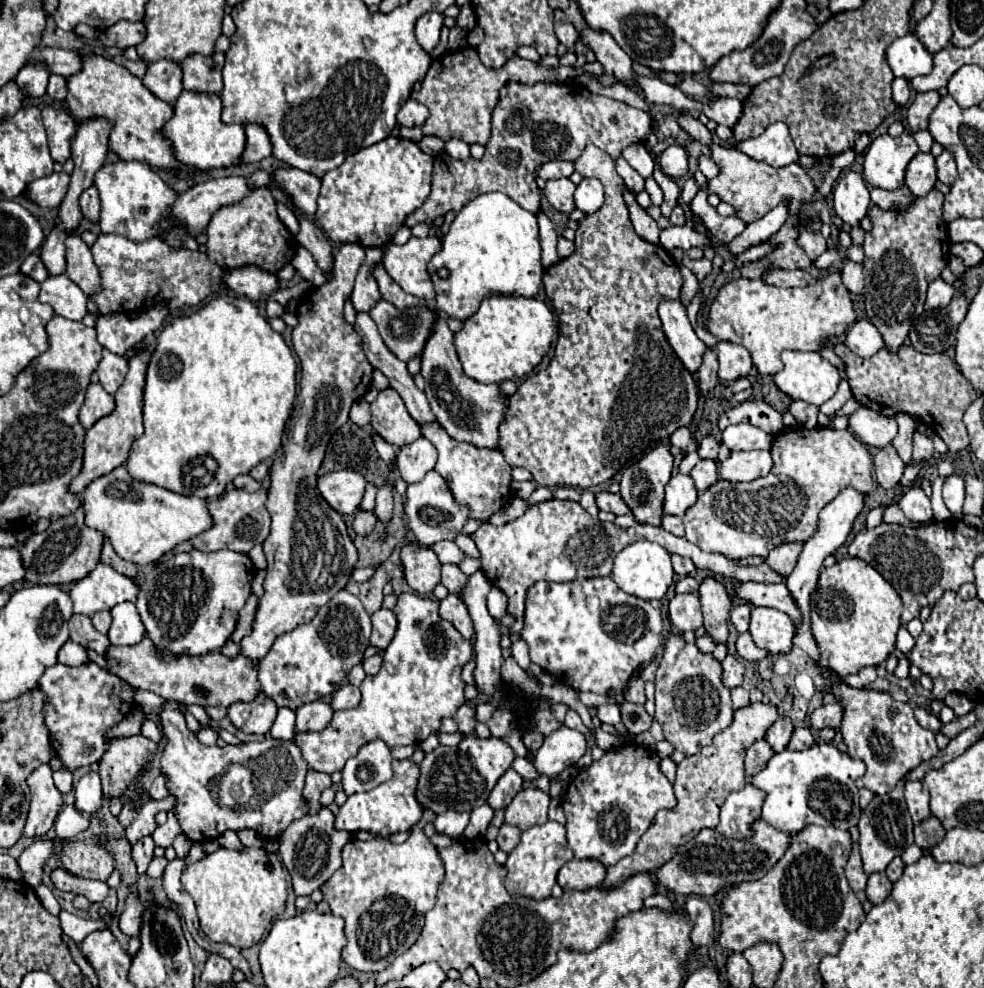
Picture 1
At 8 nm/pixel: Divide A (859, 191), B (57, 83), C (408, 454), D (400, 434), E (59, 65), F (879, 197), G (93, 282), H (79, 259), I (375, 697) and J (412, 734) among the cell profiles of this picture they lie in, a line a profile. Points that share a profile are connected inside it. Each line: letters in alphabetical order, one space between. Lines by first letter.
A
B
C
D
E
F
G H
I J

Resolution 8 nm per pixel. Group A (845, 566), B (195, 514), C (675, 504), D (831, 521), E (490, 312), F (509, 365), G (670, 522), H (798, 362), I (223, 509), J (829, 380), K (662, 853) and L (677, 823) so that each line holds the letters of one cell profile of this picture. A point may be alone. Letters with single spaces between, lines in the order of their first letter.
A
B
C
D
E F
G
H J
I
K L

